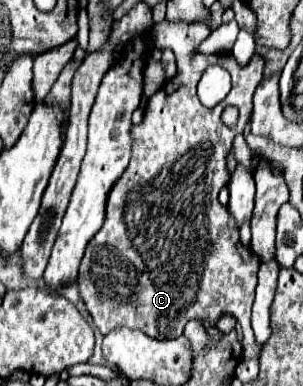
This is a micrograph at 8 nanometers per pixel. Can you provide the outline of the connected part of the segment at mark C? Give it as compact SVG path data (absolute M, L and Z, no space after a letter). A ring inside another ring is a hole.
M162 21L162 23L156 23L152 27L152 35L154 35L154 45L156 47L170 47L176 55L176 75L172 79L166 81L166 85L150 99L150 107L146 107L146 115L144 115L144 121L142 125L136 125L132 127L132 161L130 161L130 167L128 171L122 175L122 179L118 179L118 183L114 185L114 189L110 191L110 197L108 197L108 207L106 207L106 221L102 225L102 229L94 235L94 239L88 243L86 247L86 253L82 257L82 263L80 263L80 273L78 273L78 287L80 287L80 295L82 299L86 301L86 307L94 319L94 325L100 329L102 335L114 331L116 327L132 327L132 329L140 329L144 331L146 335L150 337L156 337L156 339L176 339L184 333L184 325L190 321L190 319L208 319L210 325L214 325L222 315L232 315L238 319L238 323L242 325L242 331L244 331L244 339L242 339L242 347L244 347L244 357L254 357L254 355L260 355L260 345L254 341L254 333L252 333L252 325L250 325L250 309L252 309L252 303L254 303L254 289L256 289L256 273L258 273L258 267L260 267L260 257L252 253L250 261L244 261L238 253L238 243L228 243L228 209L220 205L218 201L218 193L224 185L228 185L228 169L226 169L226 153L232 151L232 141L234 137L244 129L244 121L248 119L250 111L252 111L252 95L254 95L254 89L258 87L258 83L262 81L262 69L264 69L264 59L254 55L252 61L246 65L246 67L240 67L236 63L236 59L232 55L200 55L200 53L194 53L194 49L210 35L208 27L204 23L184 23L184 21ZM210 65L220 65L224 67L230 75L232 75L232 91L228 93L226 101L222 101L220 105L216 105L214 109L206 109L204 105L200 105L198 101L198 95L196 95L196 85L202 77L202 73L206 71L206 67ZM226 107L236 107L238 109L238 123L234 127L228 127L222 123L222 111ZM132 203L132 241L128 237L128 229L126 229L126 219L124 219L124 209L126 205Z

